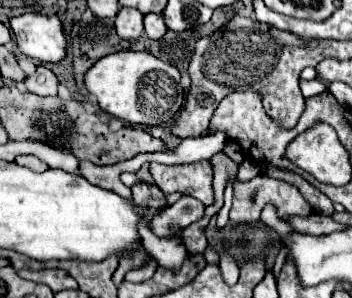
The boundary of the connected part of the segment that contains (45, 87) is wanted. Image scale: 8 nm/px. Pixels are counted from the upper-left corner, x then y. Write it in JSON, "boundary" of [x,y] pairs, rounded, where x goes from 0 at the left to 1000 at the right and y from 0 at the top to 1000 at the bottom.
{"boundary":[[[108,218],[102,238],[63,272],[63,299],[102,319],[159,319],[159,292],[165,292],[159,252],[125,218]]]}

